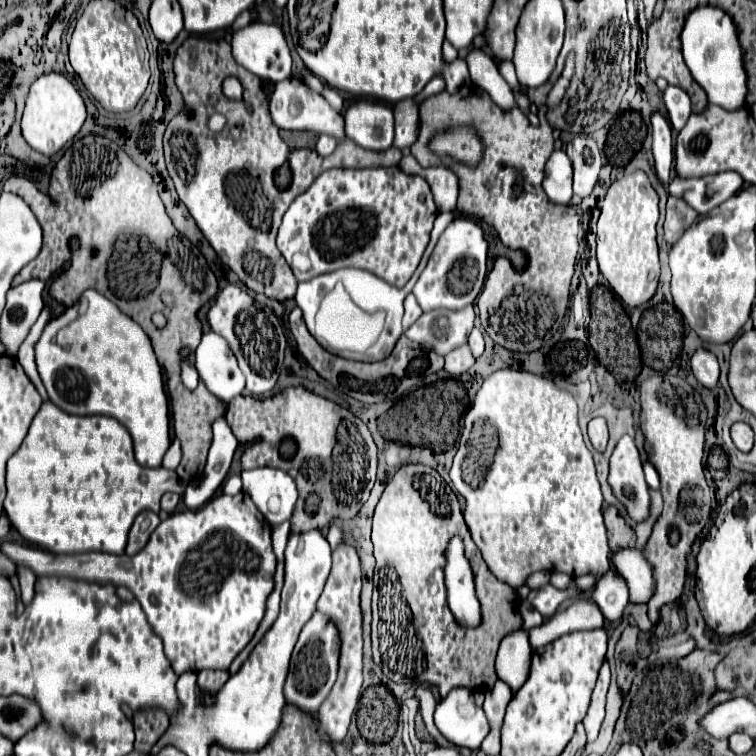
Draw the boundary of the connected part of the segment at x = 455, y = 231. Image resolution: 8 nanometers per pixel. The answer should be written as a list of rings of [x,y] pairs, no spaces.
[[[455,217],[441,233],[427,267],[423,269],[419,281],[413,287],[413,295],[417,297],[421,309],[423,311],[441,307],[463,309],[465,305],[471,305],[483,287],[487,271],[485,261],[487,261],[487,241],[483,229],[473,219]]]

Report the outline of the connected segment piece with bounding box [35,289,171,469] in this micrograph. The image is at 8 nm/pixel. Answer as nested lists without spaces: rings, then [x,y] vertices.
[[[87,289],[81,297],[87,301],[85,313],[81,303],[67,307],[63,315],[49,321],[43,335],[35,347],[37,369],[51,401],[73,415],[111,415],[121,421],[133,437],[135,459],[143,467],[161,467],[163,455],[169,449],[169,401],[163,387],[161,367],[153,353],[147,333],[125,313],[117,309],[109,299],[105,299],[95,289]]]

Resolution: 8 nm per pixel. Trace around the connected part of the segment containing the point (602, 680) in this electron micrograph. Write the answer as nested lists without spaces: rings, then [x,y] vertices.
[[[605,661],[601,671],[599,671],[599,679],[597,679],[597,687],[593,691],[593,697],[591,697],[591,707],[583,719],[583,725],[585,725],[585,731],[587,731],[587,741],[595,741],[597,739],[597,733],[599,733],[599,727],[601,727],[601,721],[605,717],[605,695],[607,695],[607,689],[609,689],[609,663]]]

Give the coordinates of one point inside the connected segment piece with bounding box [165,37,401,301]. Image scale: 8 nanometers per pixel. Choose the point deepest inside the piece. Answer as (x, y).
(239, 213)

